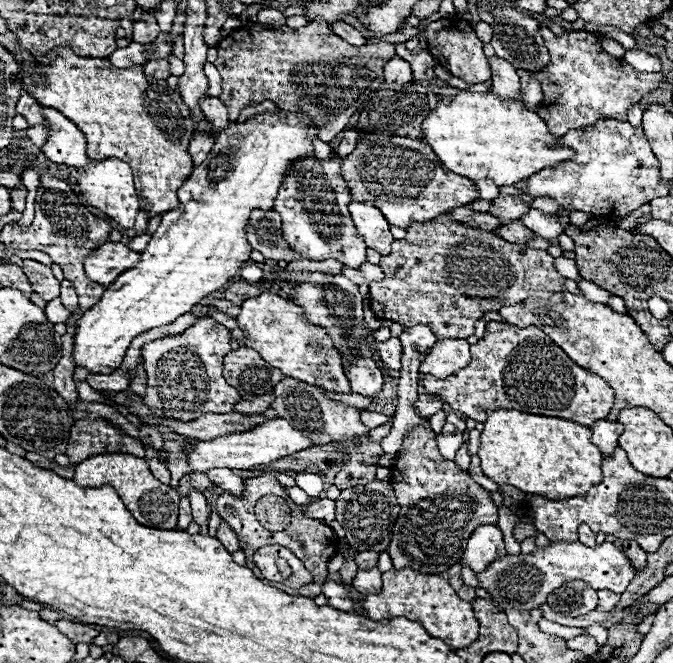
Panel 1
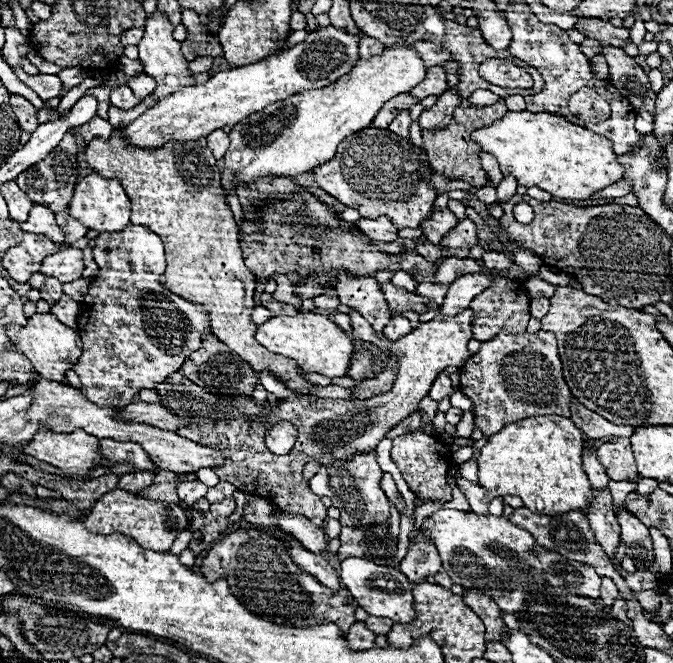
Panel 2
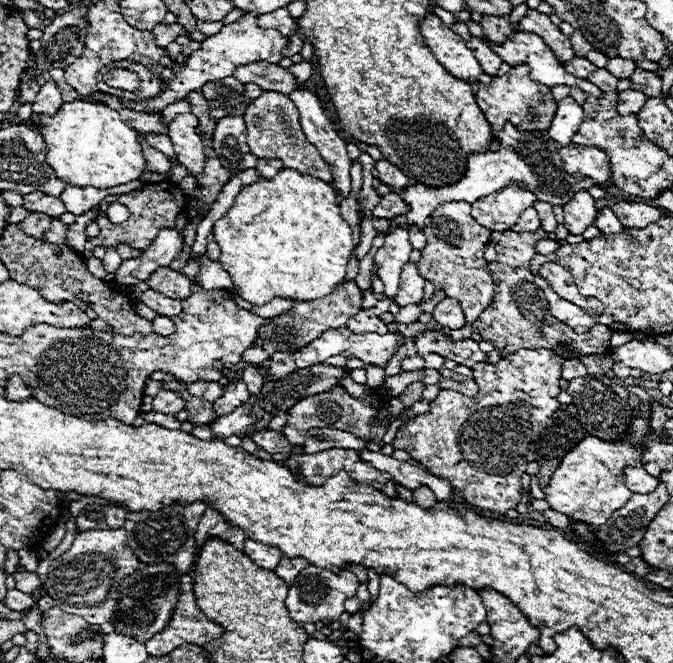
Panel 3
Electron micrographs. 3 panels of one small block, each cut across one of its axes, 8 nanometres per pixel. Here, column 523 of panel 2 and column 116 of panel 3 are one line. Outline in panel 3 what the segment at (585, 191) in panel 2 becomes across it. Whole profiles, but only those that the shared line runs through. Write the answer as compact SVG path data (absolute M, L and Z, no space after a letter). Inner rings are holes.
M72 100L64 102L54 116L40 116L40 136L46 144L46 160L48 164L58 172L58 178L64 180L70 186L86 188L94 186L98 190L112 188L118 184L126 184L132 180L138 180L138 176L146 170L146 160L142 154L140 144L136 142L138 132L130 128L126 122L120 120L120 114L104 104L92 104L84 100Z

